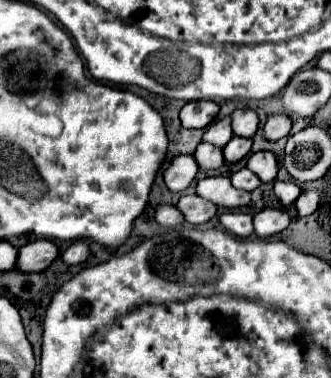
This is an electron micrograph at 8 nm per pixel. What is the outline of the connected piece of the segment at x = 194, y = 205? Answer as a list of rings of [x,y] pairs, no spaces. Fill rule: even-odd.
[[[197,194],[181,196],[179,202],[177,202],[177,208],[183,212],[183,216],[189,224],[203,224],[203,222],[211,220],[217,212],[215,204],[211,204],[209,200],[203,200]]]

